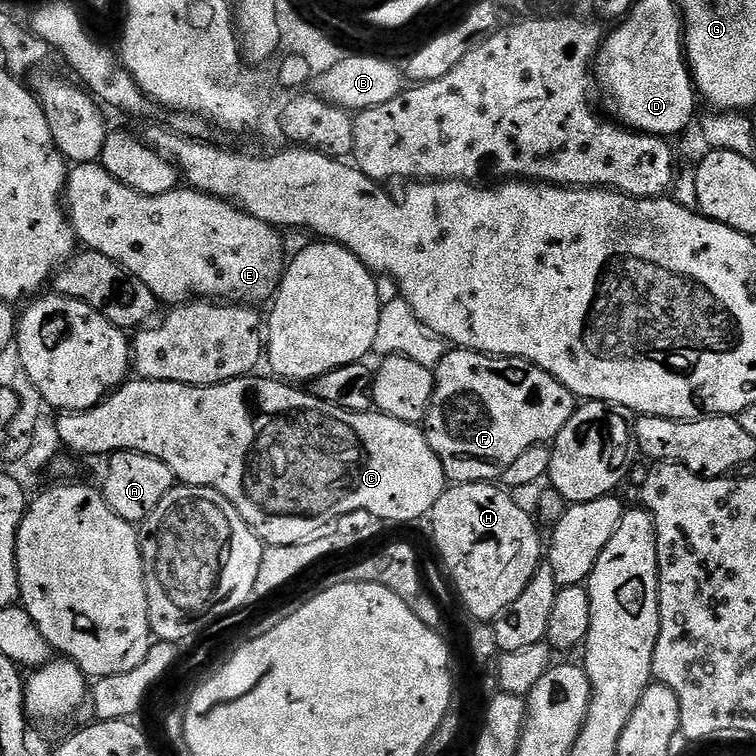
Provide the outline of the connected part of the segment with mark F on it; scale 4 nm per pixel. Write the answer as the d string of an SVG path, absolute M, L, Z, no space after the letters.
M453 347L434 369L436 381L430 398L428 414L422 421L434 454L442 462L445 477L452 484L496 482L503 477L506 466L515 462L526 450L547 445L570 422L578 407L578 398L558 378L546 374L538 366L519 356L487 356L484 352L470 352L467 348Z

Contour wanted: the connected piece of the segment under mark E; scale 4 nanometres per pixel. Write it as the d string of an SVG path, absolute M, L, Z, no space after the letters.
M99 162L78 164L68 173L63 203L77 241L87 251L118 262L134 278L146 282L161 305L175 306L197 298L211 298L216 302L260 306L263 300L268 302L275 297L284 276L286 255L281 229L254 218L235 204L194 188L177 186L173 192L147 196L118 182Z

